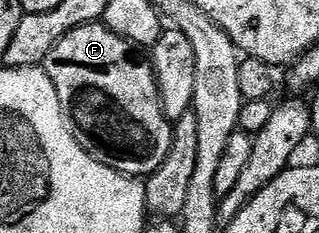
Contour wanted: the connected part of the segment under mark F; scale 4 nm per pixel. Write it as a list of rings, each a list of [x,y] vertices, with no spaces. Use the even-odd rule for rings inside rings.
[[[103,21],[91,22],[74,28],[50,52],[43,62],[43,68],[50,76],[62,104],[62,112],[74,140],[82,144],[94,160],[128,174],[131,178],[147,179],[166,160],[172,143],[173,123],[169,122],[160,103],[156,73],[149,55],[141,52],[133,42],[110,32]]]

